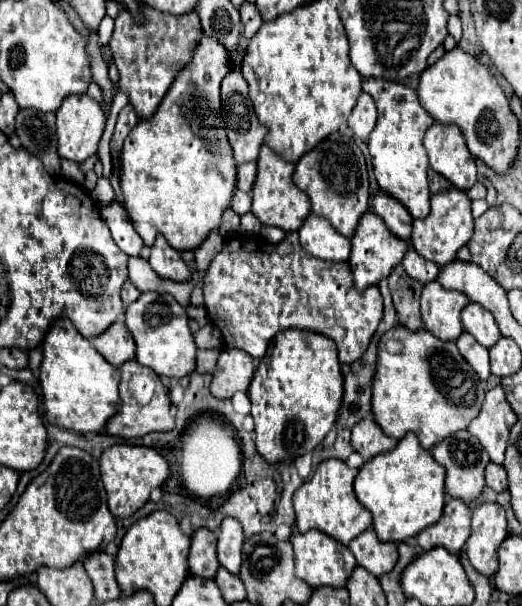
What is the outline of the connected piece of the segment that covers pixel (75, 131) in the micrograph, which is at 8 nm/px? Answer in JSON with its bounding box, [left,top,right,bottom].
[56,93,106,163]

